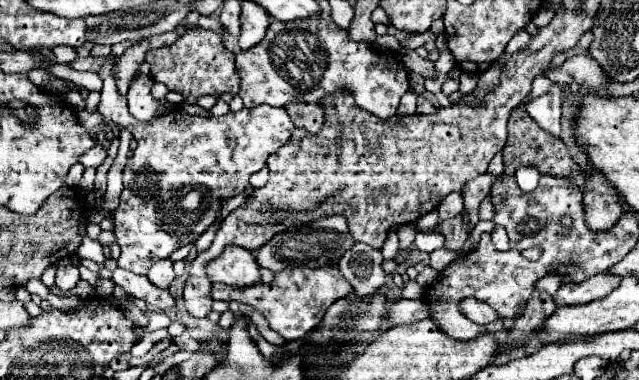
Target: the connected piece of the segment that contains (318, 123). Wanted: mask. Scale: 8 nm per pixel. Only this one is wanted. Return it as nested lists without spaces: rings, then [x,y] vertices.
[[[293,101],[287,105],[287,113],[291,115],[293,123],[297,127],[307,129],[309,133],[317,133],[325,125],[325,109],[319,107],[317,103],[301,103]]]

